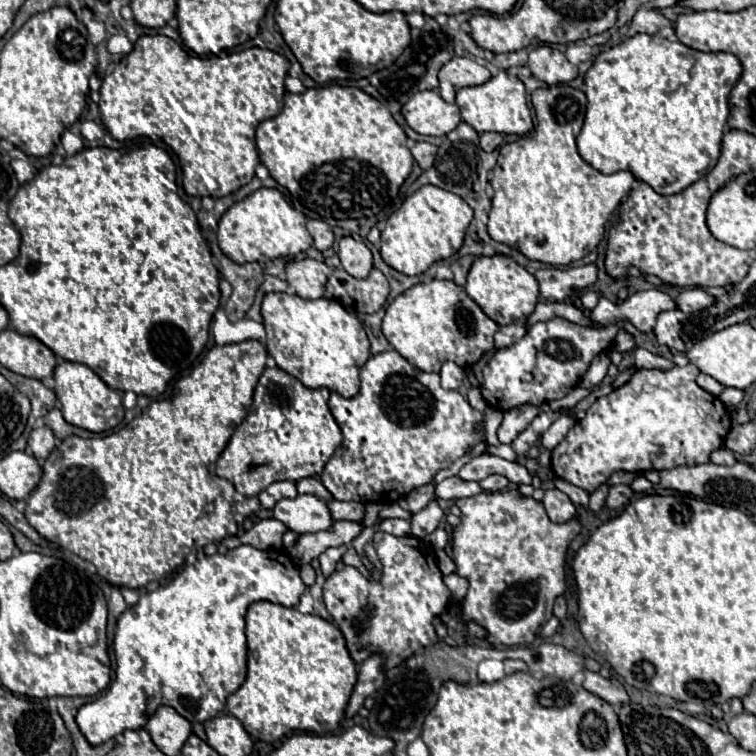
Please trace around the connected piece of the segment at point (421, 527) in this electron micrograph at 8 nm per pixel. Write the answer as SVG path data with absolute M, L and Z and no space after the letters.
M435 500L429 502L423 510L413 514L413 518L411 518L411 536L423 540L427 534L431 534L439 526L441 518L443 518L443 510L439 508L439 504Z

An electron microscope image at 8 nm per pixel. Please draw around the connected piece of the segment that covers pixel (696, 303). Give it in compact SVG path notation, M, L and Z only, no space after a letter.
M685 290L677 294L673 300L681 312L699 312L701 308L707 308L709 304L713 304L715 298L701 290Z

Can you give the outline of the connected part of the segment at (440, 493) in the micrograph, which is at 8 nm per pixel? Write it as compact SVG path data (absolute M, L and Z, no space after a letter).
M459 476L445 478L435 486L435 496L443 500L467 498L467 496L475 496L477 492L481 492L481 486L477 482L467 482L467 480L461 480Z

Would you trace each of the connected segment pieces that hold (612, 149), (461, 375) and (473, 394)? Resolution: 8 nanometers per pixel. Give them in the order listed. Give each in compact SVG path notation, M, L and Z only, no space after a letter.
M635 34L633 38L627 38L625 42L621 42L621 44L613 46L605 52L601 52L599 56L595 56L591 68L585 74L585 96L587 97L585 122L583 122L583 128L577 136L577 148L579 148L581 158L603 174L629 170L635 178L647 182L657 194L669 196L669 194L681 192L683 188L687 188L689 184L699 180L703 170L711 168L719 158L721 138L723 138L725 122L727 122L727 116L729 116L729 92L737 84L739 76L741 76L741 62L737 60L735 54L729 54L729 52L699 52L699 50L693 50L693 48L681 44L681 42L669 42L665 38L651 36L651 34Z
M445 362L441 366L441 386L449 388L449 390L457 390L461 386L461 382L465 380L465 372L461 366L453 364L453 362Z
M475 386L469 388L467 400L469 400L469 404L471 404L475 410L479 410L479 412L483 412L483 410L487 408L487 404L485 404L485 400L483 400L483 396L481 396L481 390L475 388Z

